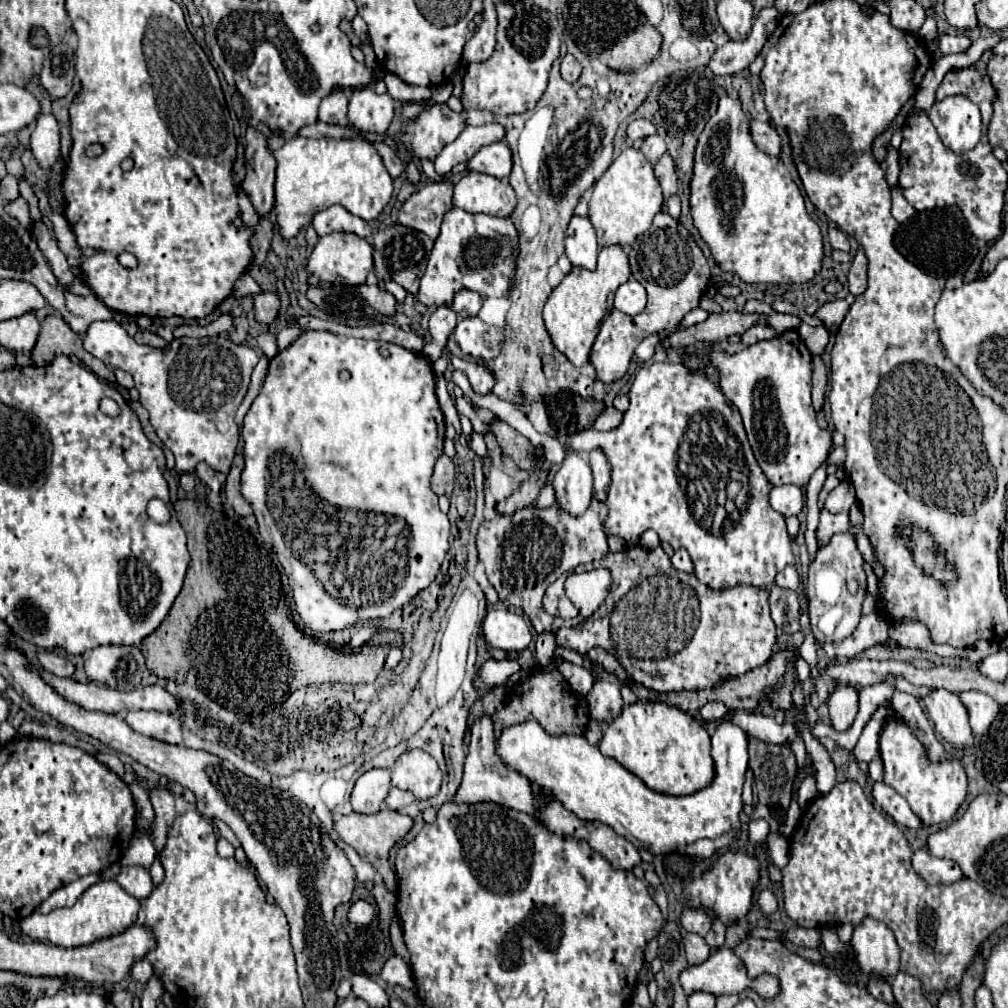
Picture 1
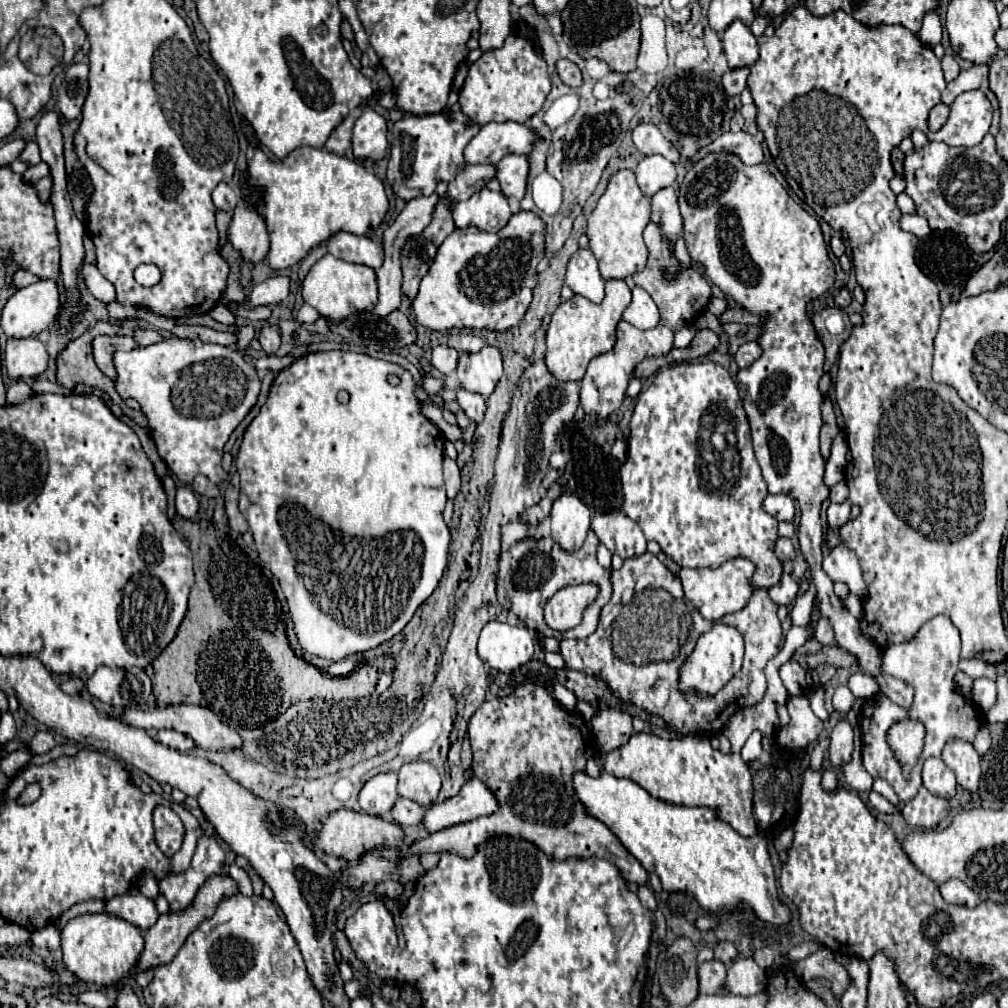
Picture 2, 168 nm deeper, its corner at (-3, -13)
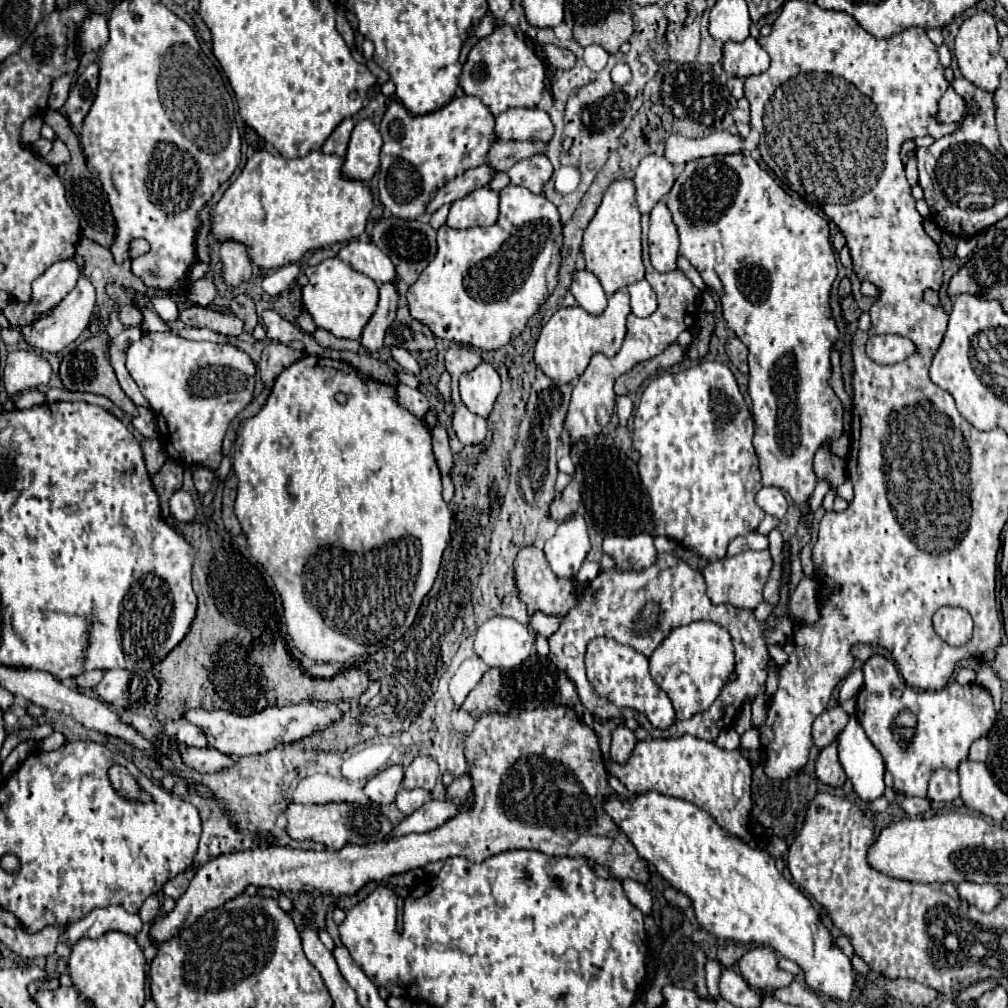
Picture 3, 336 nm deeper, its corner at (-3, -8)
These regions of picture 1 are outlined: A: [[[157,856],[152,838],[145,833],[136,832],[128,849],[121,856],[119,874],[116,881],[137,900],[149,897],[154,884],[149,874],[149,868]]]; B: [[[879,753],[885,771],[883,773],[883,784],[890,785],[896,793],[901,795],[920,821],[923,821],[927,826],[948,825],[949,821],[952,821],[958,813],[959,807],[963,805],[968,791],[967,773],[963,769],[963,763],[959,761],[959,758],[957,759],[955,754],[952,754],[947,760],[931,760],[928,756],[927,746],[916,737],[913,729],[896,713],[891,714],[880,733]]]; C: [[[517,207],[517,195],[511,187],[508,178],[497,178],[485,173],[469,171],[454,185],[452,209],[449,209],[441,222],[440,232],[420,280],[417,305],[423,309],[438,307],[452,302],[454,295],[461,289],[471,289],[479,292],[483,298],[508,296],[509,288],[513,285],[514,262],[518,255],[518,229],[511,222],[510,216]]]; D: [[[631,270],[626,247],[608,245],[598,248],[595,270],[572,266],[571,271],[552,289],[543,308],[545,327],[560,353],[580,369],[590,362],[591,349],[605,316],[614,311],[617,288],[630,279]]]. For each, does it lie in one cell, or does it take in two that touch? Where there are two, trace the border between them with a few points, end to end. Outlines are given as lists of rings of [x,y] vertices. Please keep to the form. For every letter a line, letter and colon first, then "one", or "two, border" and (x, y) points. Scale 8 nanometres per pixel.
A: two, border (122, 866), (141, 864), (148, 868)
B: one
C: two, border (452, 206), (469, 212), (485, 212), (494, 216), (509, 217)
D: one

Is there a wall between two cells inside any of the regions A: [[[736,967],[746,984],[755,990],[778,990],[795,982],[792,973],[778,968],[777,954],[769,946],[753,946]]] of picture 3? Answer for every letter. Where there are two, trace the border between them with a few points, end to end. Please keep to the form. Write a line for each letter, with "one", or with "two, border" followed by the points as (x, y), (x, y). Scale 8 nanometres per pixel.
A: one

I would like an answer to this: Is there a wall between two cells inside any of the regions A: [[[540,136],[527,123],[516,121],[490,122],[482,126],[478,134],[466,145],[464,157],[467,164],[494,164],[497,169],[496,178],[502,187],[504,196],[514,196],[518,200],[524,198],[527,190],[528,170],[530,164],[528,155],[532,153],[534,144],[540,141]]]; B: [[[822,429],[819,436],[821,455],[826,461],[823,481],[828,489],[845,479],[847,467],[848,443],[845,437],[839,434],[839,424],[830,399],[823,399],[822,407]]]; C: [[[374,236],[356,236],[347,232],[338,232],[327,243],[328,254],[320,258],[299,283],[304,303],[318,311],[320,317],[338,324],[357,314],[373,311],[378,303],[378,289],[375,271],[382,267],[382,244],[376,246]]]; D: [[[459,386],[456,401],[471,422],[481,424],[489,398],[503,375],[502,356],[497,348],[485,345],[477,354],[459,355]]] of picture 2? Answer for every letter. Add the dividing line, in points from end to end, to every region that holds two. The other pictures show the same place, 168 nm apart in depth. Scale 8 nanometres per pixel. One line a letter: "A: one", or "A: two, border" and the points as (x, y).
A: two, border (527, 155), (509, 153), (494, 164)
B: two, border (838, 432), (833, 438), (827, 461)
C: two, border (328, 253), (346, 261), (368, 265), (374, 271)
D: two, border (458, 387), (463, 387), (473, 393), (479, 393), (486, 399)

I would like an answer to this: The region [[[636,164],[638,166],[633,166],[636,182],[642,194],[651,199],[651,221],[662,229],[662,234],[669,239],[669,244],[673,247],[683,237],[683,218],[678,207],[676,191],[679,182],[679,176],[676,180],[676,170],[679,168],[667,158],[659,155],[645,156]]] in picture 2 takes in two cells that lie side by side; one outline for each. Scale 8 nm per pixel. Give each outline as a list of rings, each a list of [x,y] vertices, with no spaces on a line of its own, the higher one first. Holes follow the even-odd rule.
[[[650,155],[638,160],[636,164],[638,166],[633,166],[636,182],[642,194],[648,199],[652,199],[652,196],[662,188],[678,188],[679,176],[676,180],[676,170],[679,168],[667,158]]]
[[[666,187],[656,192],[651,199],[651,221],[662,229],[673,247],[683,237],[683,218],[677,202],[675,187]]]

